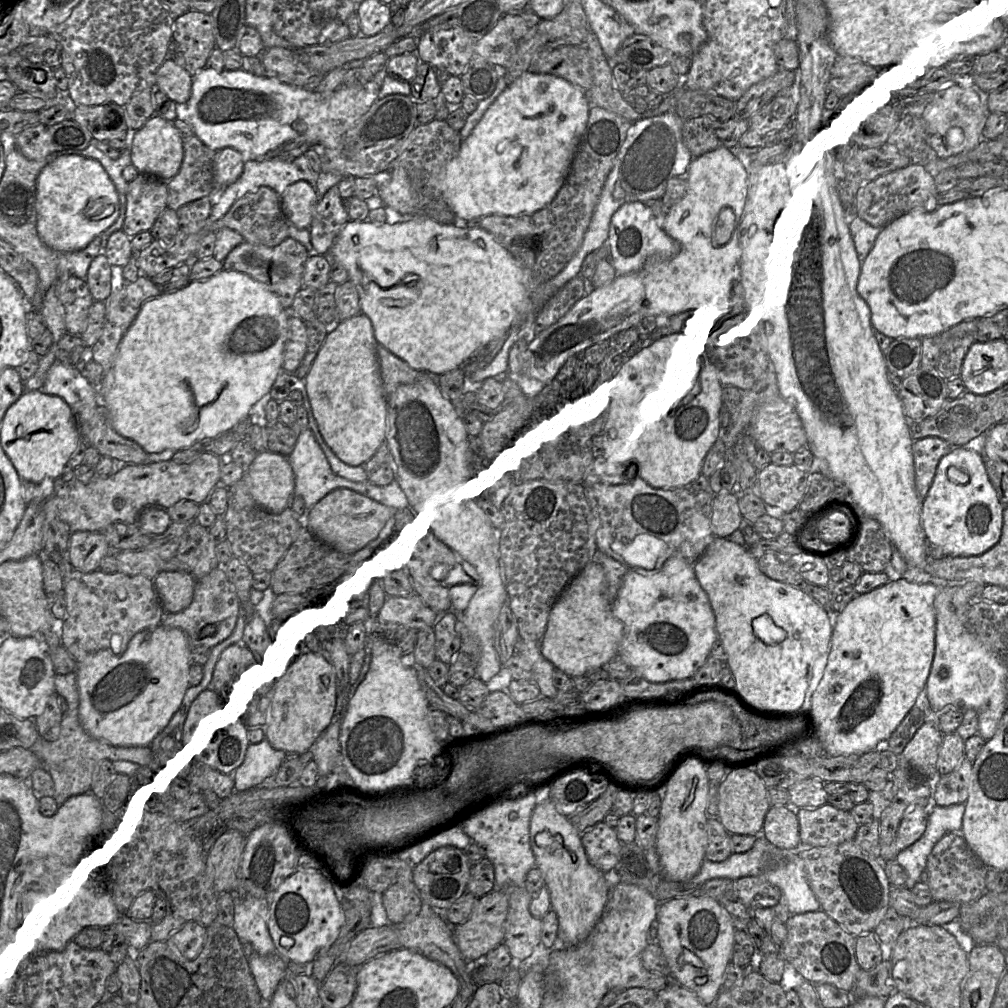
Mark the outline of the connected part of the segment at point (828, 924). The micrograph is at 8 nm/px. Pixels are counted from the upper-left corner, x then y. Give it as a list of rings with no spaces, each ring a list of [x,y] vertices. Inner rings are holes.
[[[818,910],[792,915],[786,922],[787,935],[779,954],[812,984],[829,984],[851,993],[860,966],[856,960],[856,937]]]

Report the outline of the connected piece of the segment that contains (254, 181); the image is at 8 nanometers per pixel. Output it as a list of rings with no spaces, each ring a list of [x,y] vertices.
[[[304,154],[292,161],[283,161],[279,158],[248,160],[244,162],[243,172],[240,177],[234,183],[224,187],[213,199],[210,220],[221,219],[240,197],[250,191],[255,191],[261,186],[273,189],[281,197],[289,185],[299,180],[305,180],[314,188],[318,202],[331,187],[337,186],[342,178],[343,176],[333,173],[320,172],[318,174],[314,172]]]

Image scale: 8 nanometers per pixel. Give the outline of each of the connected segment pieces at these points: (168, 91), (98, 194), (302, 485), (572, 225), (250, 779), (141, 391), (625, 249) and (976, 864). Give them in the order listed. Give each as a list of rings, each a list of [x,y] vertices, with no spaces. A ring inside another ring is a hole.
[[[167,57],[156,72],[156,88],[172,101],[187,104],[192,89],[193,77],[173,59]]]
[[[66,154],[54,159],[39,173],[36,212],[40,239],[56,251],[72,252],[85,248],[117,220],[120,200],[114,183],[98,160]]]
[[[310,428],[302,430],[293,452],[288,456],[296,479],[296,496],[303,499],[306,507],[311,510],[327,494],[336,489],[349,489],[382,504],[382,487],[369,481],[352,482],[335,474]]]
[[[591,106],[590,110],[589,110],[589,118],[588,118],[587,126],[586,126],[585,132],[579,142],[577,152],[576,152],[575,157],[572,161],[568,176],[567,176],[564,184],[562,185],[562,187],[560,188],[558,193],[556,194],[555,198],[552,200],[552,202],[548,206],[546,206],[545,208],[535,212],[532,215],[528,215],[528,216],[488,215],[488,216],[482,217],[480,227],[486,231],[488,231],[489,233],[491,233],[494,236],[494,238],[505,249],[507,249],[512,254],[512,256],[516,259],[516,261],[523,268],[527,269],[530,272],[530,279],[532,279],[534,281],[534,283],[547,284],[550,281],[554,280],[557,276],[559,276],[563,272],[563,270],[566,268],[566,266],[572,260],[572,258],[578,252],[578,250],[582,244],[584,235],[589,227],[592,215],[594,213],[595,207],[596,207],[599,197],[601,195],[604,183],[607,179],[607,176],[609,175],[610,171],[612,170],[612,168],[614,166],[615,160],[620,152],[622,145],[624,144],[624,142],[626,140],[627,132],[628,132],[631,124],[632,124],[632,122],[629,122],[625,118],[623,118],[613,112],[610,112],[602,107]]]
[[[265,738],[258,742],[248,742],[244,760],[233,774],[234,790],[244,791],[257,787],[275,774],[281,752]]]
[[[225,269],[206,279],[193,280],[187,287],[175,293],[159,294],[147,300],[119,343],[113,360],[113,384],[108,392],[101,395],[101,403],[107,410],[111,426],[118,434],[133,440],[147,453],[160,453],[166,449],[178,451],[202,440],[210,440],[222,433],[232,432],[238,421],[249,415],[251,407],[270,392],[282,367],[288,313],[277,295],[265,284],[245,273]]]
[[[642,202],[624,204],[614,213],[610,222],[608,242],[614,267],[619,275],[636,274],[653,256],[672,258],[681,250],[680,244],[659,227],[649,206]]]
[[[960,833],[943,836],[933,847],[927,861],[929,888],[935,902],[957,902],[969,904],[979,899],[986,890],[986,876],[989,868],[970,848]]]

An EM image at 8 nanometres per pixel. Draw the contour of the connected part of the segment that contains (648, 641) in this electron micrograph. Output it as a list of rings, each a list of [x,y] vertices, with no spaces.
[[[672,555],[653,575],[645,576],[627,570],[612,603],[614,616],[624,626],[619,654],[636,675],[647,681],[666,682],[693,676],[704,664],[717,642],[715,615],[706,592],[695,576],[693,564],[680,556]]]

